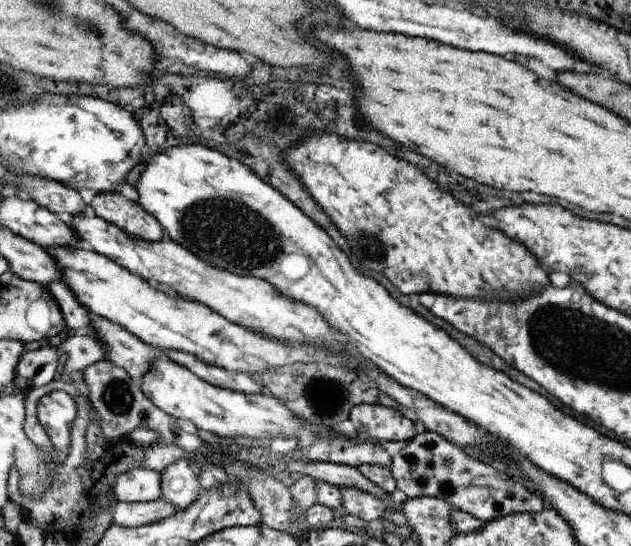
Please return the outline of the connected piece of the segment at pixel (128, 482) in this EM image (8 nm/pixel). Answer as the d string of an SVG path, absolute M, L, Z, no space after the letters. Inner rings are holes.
M133 468L119 474L113 486L114 497L122 502L150 502L163 493L163 481L158 471L149 468Z

